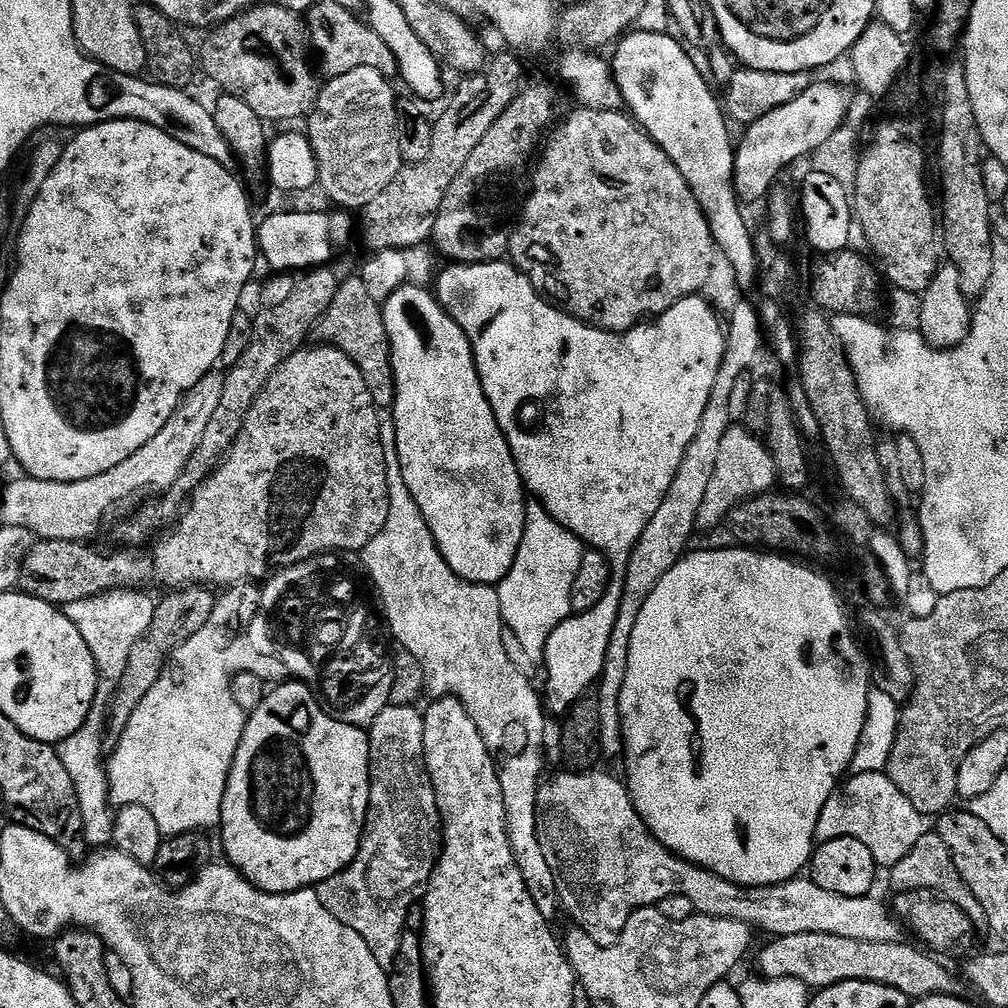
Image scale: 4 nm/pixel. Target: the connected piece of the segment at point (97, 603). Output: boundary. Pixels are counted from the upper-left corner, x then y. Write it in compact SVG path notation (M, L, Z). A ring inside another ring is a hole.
M116 589L105 592L102 596L92 597L89 600L78 600L65 604L61 612L75 627L87 648L92 654L93 661L99 669L105 671L127 671L130 650L144 636L146 630L153 624L156 616L155 599L140 594L133 589Z

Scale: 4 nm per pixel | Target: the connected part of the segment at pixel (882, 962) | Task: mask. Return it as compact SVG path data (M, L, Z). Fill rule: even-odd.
M794 934L773 939L760 952L760 976L770 980L797 980L812 990L829 988L842 982L866 982L881 984L892 989L893 993L911 998L935 996L941 991L944 980L936 969L936 964L927 956L927 951L919 947L911 948L905 942L887 944L886 942L858 942L854 938L838 938L834 934Z

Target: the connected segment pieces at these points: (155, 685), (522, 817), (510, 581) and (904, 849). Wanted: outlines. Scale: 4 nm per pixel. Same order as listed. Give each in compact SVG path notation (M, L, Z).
M236 586L227 589L221 596L224 596L220 600L221 604L224 605L222 640L219 642L218 639L212 636L205 636L211 629L211 625L209 623L203 624L189 640L185 640L179 648L171 653L170 662L163 665L163 668L159 671L159 677L151 683L150 687L147 687L146 690L143 691L142 697L144 698L137 702L137 708L129 714L129 720L124 724L124 733L121 734L120 741L116 744L116 750L111 762L110 759L108 762L107 773L111 803L116 806L126 804L142 806L150 814L150 818L154 818L156 828L160 831L161 837L164 838L196 834L199 828L215 829L217 825L219 825L220 814L216 800L221 801L220 780L224 780L224 764L228 764L228 756L232 756L232 748L237 747L238 742L242 738L242 734L244 733L244 721L246 719L246 713L238 707L235 699L228 698L228 700L224 700L224 679L227 678L228 680L240 673L244 673L246 675L257 675L258 678L265 682L271 682L271 680L274 680L272 682L276 682L280 680L280 671L275 667L277 660L274 659L272 655L262 660L260 650L254 650L252 642L250 642L250 648L248 648L248 642L240 642L240 638L236 638Z
M511 755L507 759L509 761L505 764L503 772L501 770L498 776L498 791L500 799L504 801L506 835L511 851L514 853L515 863L534 898L536 908L541 916L551 918L555 912L558 912L556 883L539 852L540 847L536 841L536 791L542 783L540 771L544 768L544 760L540 756L520 755Z
M532 502L527 505L522 540L508 572L495 585L494 603L503 627L518 638L529 661L543 661L550 634L570 615L570 593L581 555L580 541L552 519L543 504Z
M866 772L849 775L849 780L839 785L828 797L816 819L814 833L817 841L857 840L872 855L873 865L891 866L909 855L920 836L922 817L910 806L906 797L892 785L887 775Z

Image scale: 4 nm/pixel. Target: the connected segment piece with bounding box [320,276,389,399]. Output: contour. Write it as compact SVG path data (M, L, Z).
M359 276L345 277L336 288L330 306L321 315L320 324L326 328L335 328L340 332L344 344L342 350L358 366L360 384L365 383L364 394L375 399L382 378L388 368L388 344L385 338L384 317L379 301L370 296L365 283Z

